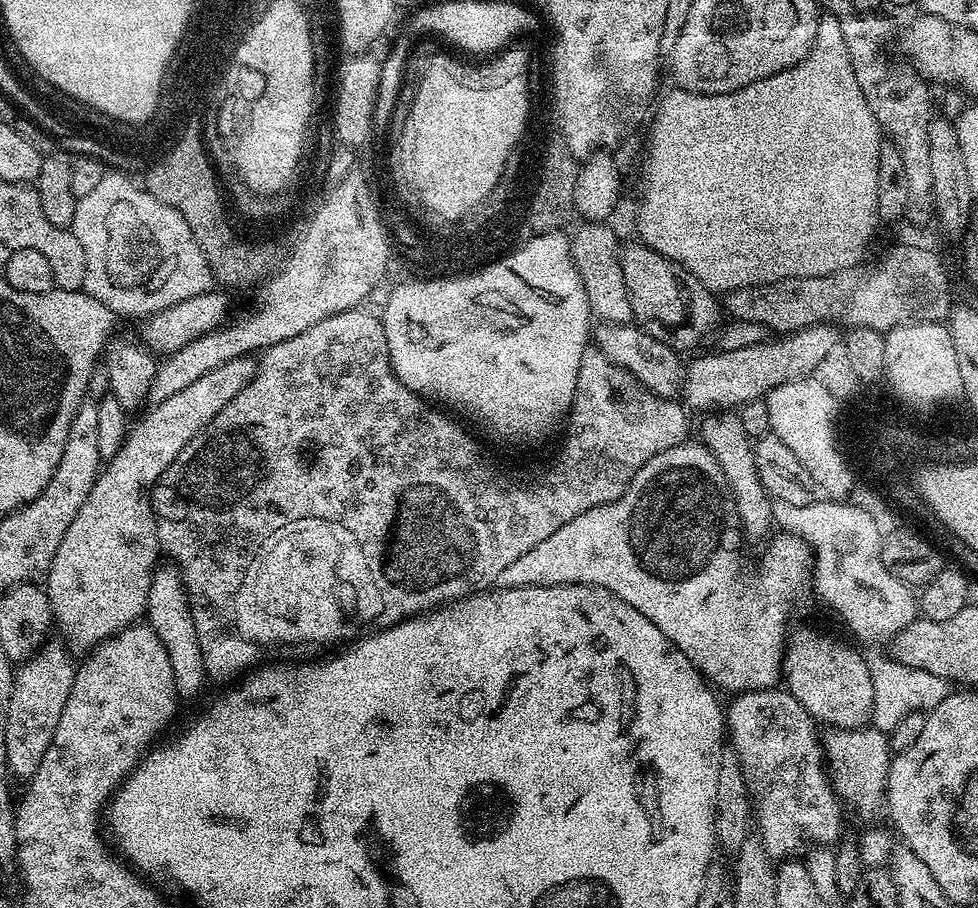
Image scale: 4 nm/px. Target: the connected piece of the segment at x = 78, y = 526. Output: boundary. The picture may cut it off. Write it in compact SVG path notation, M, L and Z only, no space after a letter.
M251 355L239 356L230 362L226 362L222 366L218 366L214 370L210 370L206 374L202 374L202 378L198 378L198 382L186 386L186 390L178 390L178 394L170 394L170 398L166 398L160 404L151 405L151 407L147 409L149 412L141 418L140 425L138 425L137 428L135 425L135 427L129 431L128 436L124 439L122 450L118 450L116 457L103 465L100 477L94 482L94 490L90 490L90 498L86 498L86 502L82 502L82 510L78 510L77 516L74 517L74 522L70 522L70 530L66 530L66 538L62 538L62 546L58 546L58 554L54 554L54 562L50 566L46 577L46 591L48 593L48 600L52 603L52 615L54 617L55 627L58 629L58 632L60 628L61 634L65 636L63 639L67 641L73 649L95 649L97 644L103 644L104 641L111 640L112 637L117 636L122 629L137 623L137 621L145 615L148 607L148 595L150 594L150 582L158 567L156 555L159 557L162 552L160 539L156 536L156 514L152 510L151 490L154 485L156 485L156 479L170 466L170 462L174 462L174 458L178 458L178 454L182 454L184 447L256 377L257 367L257 361L253 359Z

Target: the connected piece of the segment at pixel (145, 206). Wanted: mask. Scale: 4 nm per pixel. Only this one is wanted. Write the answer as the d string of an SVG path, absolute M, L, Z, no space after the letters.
M120 170L109 171L94 191L79 197L74 210L70 231L82 242L86 250L86 282L83 291L104 304L114 314L147 318L191 296L201 296L214 288L212 267L203 250L198 246L186 218L166 202L158 202L147 188L132 181L131 175Z

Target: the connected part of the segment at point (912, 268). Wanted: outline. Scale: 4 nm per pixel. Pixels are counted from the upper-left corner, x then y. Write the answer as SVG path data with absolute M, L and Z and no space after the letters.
M896 244L880 261L877 262L876 268L872 268L869 272L860 273L860 270L853 270L847 268L841 272L836 272L833 276L819 276L818 278L806 278L805 276L791 276L785 280L776 280L773 284L759 284L753 288L739 288L733 292L727 293L722 300L723 307L726 309L727 315L732 320L745 320L746 322L758 322L763 324L765 328L771 330L776 334L787 334L790 332L797 332L800 328L809 328L815 324L833 324L841 326L845 324L845 329L851 330L854 328L869 328L870 330L878 330L882 333L889 333L892 329L900 324L918 324L921 320L931 320L933 322L944 322L948 319L949 312L954 307L952 301L952 288L948 285L948 272L944 269L944 264L932 252L927 252L924 248L919 248L916 244Z

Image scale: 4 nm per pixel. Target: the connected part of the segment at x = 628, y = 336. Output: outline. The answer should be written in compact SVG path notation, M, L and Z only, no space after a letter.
M600 322L594 328L594 344L600 353L619 368L626 369L643 388L649 388L656 396L676 398L682 392L682 360L675 351L658 342L635 323L610 324Z

